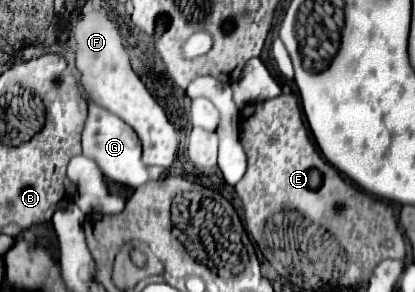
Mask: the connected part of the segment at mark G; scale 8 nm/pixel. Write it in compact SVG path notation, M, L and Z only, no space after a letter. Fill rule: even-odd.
M90 103L90 107L88 107L88 121L82 131L82 149L84 149L86 157L90 157L98 163L104 177L108 177L114 183L136 189L148 181L148 167L144 167L142 159L140 159L142 145L138 141L138 135L120 117L98 107L96 103Z

